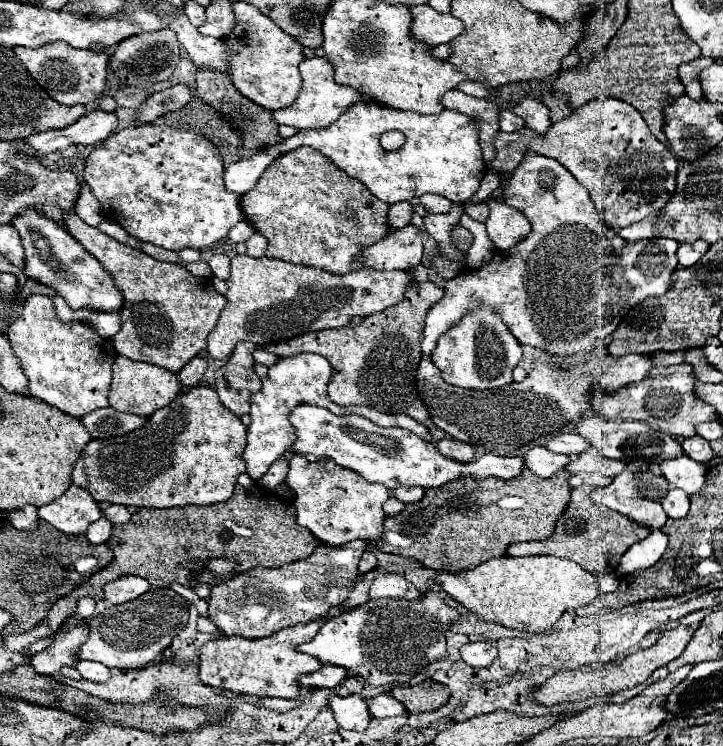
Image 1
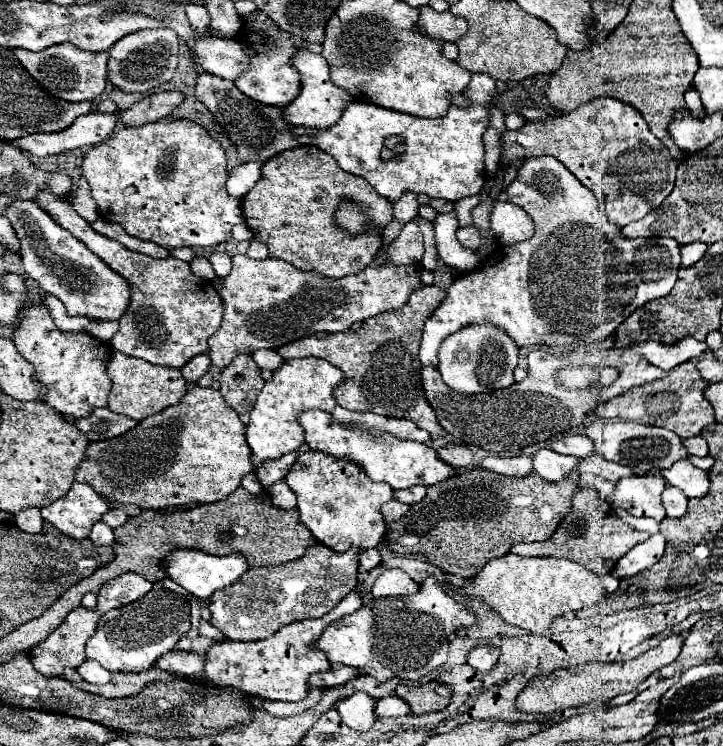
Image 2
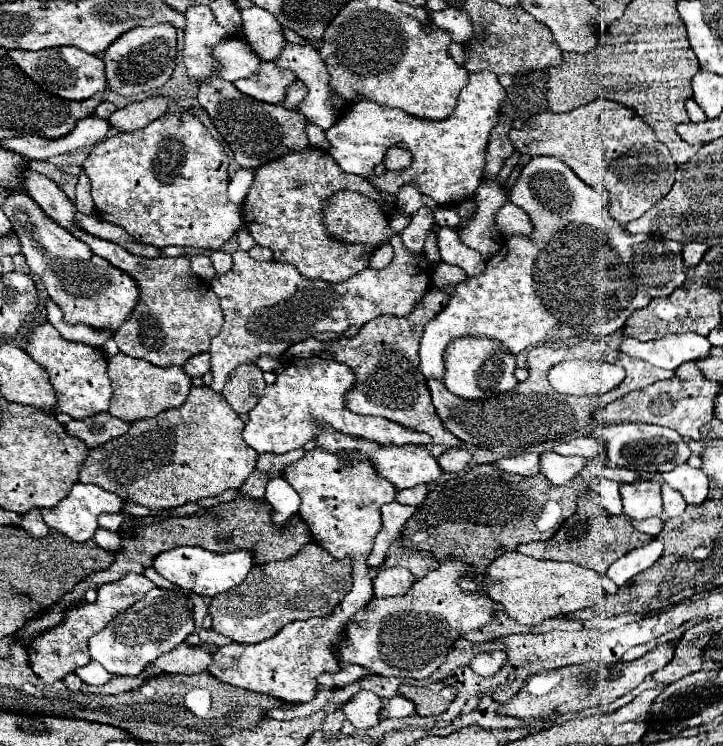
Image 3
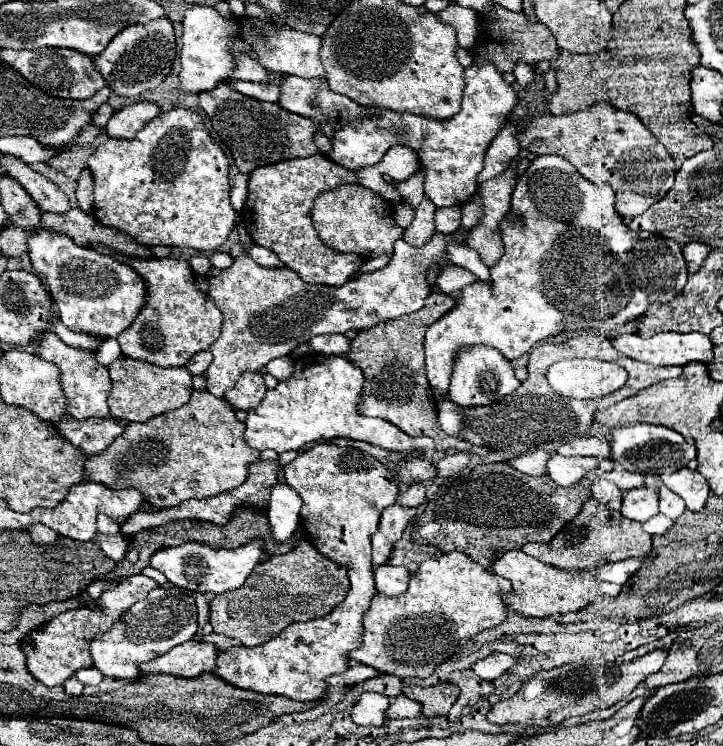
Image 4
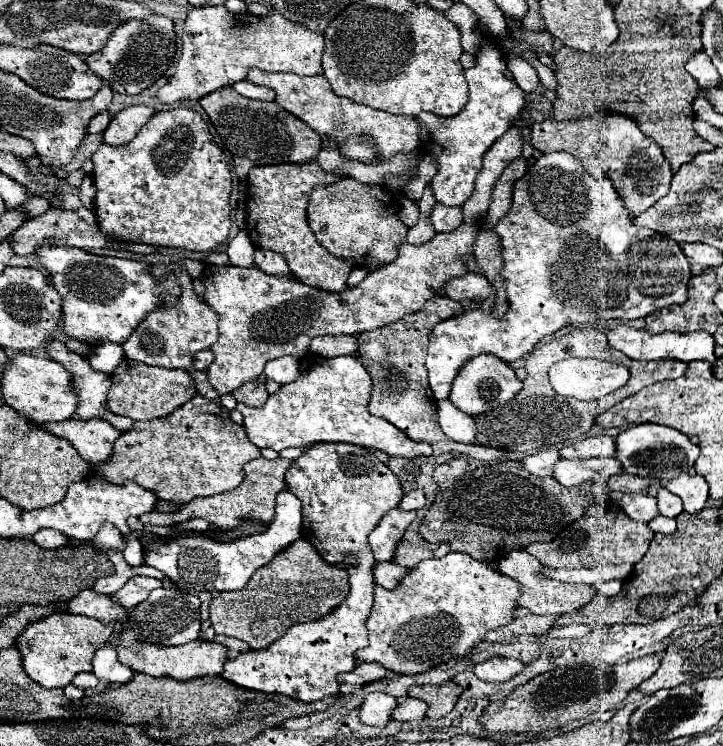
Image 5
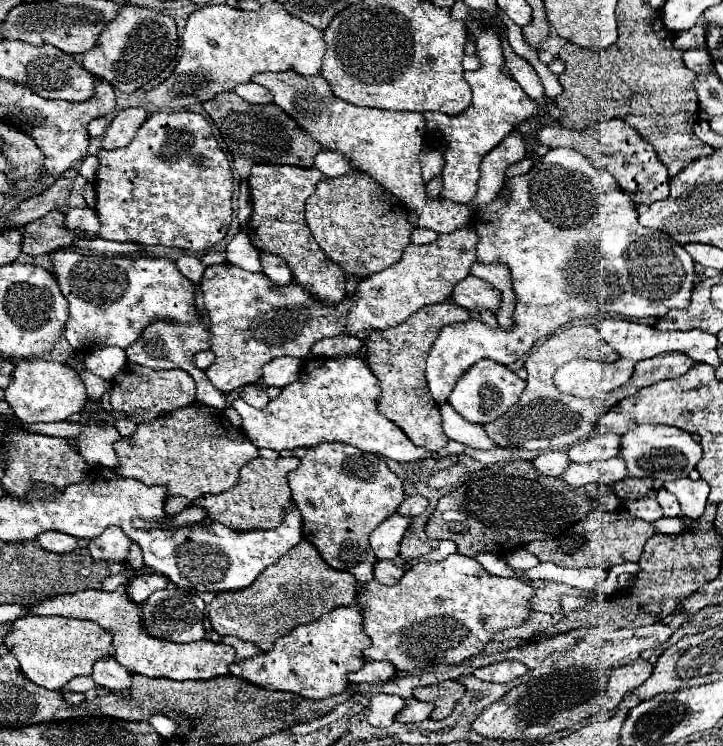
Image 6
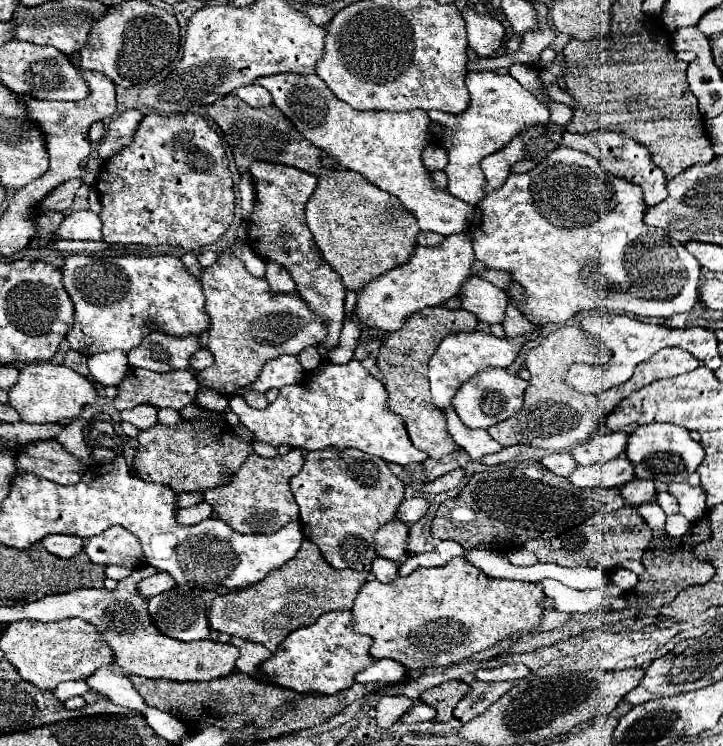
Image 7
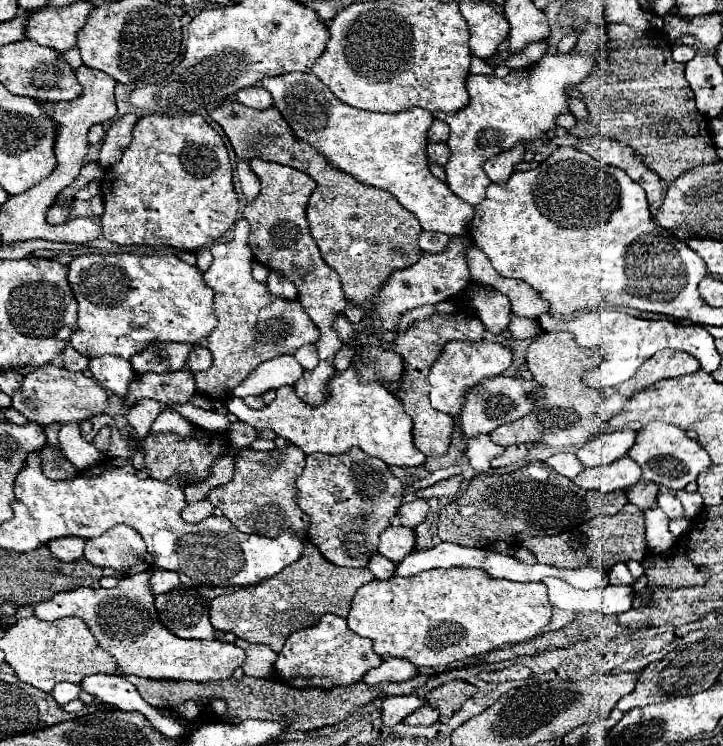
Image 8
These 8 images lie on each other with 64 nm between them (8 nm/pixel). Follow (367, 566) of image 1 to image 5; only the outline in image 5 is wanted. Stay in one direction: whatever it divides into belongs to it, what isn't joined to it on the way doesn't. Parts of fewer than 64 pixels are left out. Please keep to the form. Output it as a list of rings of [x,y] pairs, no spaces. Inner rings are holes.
[[[394,508],[380,520],[378,528],[372,530],[372,534],[368,536],[376,562],[386,562],[394,558],[394,550],[414,518],[416,512],[404,512],[402,508]]]

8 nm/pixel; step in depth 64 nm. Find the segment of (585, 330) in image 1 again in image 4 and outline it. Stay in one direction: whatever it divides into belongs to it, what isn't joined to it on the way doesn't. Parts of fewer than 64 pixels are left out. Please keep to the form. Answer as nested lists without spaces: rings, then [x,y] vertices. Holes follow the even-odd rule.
[[[538,156],[516,180],[512,192],[512,210],[502,220],[500,232],[504,242],[504,256],[496,266],[492,266],[490,282],[464,288],[456,308],[426,330],[426,376],[432,390],[442,396],[448,392],[454,360],[462,348],[492,346],[504,358],[516,360],[530,352],[536,342],[564,330],[610,334],[616,326],[642,316],[650,304],[666,304],[678,298],[688,280],[688,266],[678,242],[650,232],[630,230],[614,210],[612,188],[608,184],[594,184],[586,180],[562,156]],[[604,252],[610,254],[610,260],[616,260],[614,264],[608,264],[608,270],[620,266],[626,274],[616,272],[614,276],[608,276],[606,264],[602,264],[606,260]],[[568,292],[578,292],[578,324],[568,324]]]

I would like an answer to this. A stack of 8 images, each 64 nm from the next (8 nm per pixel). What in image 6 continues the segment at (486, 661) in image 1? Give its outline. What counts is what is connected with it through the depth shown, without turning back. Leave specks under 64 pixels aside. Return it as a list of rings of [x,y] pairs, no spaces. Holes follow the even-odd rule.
[[[498,662],[474,670],[474,676],[484,682],[510,682],[514,678],[524,676],[526,672],[528,668],[522,662]]]

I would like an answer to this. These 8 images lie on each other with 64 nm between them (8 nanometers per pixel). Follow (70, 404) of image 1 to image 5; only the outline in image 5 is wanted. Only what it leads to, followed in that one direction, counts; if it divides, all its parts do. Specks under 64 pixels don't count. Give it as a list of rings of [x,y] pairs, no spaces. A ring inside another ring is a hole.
[[[52,340],[46,350],[52,360],[60,362],[62,366],[66,366],[66,370],[72,372],[72,382],[74,382],[72,386],[78,394],[76,414],[82,420],[90,420],[96,416],[96,418],[110,420],[120,432],[128,432],[128,428],[132,428],[134,422],[130,418],[122,418],[108,412],[106,399],[112,384],[110,376],[92,370],[86,358],[74,354],[58,340]]]

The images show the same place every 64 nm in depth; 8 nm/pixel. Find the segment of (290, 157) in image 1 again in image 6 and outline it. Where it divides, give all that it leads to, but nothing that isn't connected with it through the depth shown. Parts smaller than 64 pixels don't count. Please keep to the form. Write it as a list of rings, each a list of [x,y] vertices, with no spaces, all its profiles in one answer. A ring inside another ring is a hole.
[[[254,164],[248,186],[252,198],[252,216],[248,222],[248,236],[252,244],[266,254],[274,254],[286,260],[292,270],[294,282],[302,286],[310,296],[320,300],[320,304],[336,306],[344,300],[346,278],[338,264],[328,262],[322,248],[316,244],[314,236],[306,228],[304,204],[320,180],[326,176],[318,168],[298,168],[298,166],[274,166],[274,164]]]

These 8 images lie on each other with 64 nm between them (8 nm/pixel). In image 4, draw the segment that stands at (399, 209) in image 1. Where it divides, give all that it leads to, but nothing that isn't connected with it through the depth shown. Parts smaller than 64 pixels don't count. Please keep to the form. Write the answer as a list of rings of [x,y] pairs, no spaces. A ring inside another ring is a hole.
[[[420,170],[420,172],[412,174],[408,180],[396,184],[396,190],[400,192],[402,200],[408,202],[412,208],[416,208],[416,206],[420,204],[420,200],[424,198],[424,188],[422,188],[422,184],[424,184],[424,174],[426,174],[426,172]]]

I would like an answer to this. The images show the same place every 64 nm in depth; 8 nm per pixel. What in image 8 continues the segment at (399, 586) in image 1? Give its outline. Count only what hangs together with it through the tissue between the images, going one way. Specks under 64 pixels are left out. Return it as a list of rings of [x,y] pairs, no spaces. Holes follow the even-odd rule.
[[[374,554],[374,556],[370,558],[370,562],[368,562],[368,568],[370,568],[370,572],[372,572],[378,580],[388,580],[388,578],[394,576],[396,564],[394,564],[392,560],[384,558],[382,554]]]

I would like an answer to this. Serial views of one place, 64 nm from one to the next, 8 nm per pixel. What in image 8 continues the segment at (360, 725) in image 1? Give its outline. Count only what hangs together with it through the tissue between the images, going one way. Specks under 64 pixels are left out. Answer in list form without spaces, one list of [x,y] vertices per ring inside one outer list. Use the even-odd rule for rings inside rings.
[[[410,694],[410,696],[388,696],[382,702],[382,722],[384,726],[396,726],[400,724],[406,716],[422,708],[426,700]]]

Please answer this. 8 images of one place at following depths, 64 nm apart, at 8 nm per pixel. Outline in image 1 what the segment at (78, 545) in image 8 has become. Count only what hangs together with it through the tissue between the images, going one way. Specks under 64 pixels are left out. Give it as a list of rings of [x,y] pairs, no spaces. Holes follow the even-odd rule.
[[[24,506],[14,512],[6,512],[8,522],[18,530],[34,530],[38,528],[38,508],[36,506]]]

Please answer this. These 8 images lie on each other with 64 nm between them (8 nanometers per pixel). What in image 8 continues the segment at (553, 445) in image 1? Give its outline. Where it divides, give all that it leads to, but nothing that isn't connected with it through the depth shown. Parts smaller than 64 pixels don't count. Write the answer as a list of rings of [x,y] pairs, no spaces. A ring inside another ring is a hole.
[[[636,430],[602,432],[578,450],[578,460],[584,466],[604,466],[626,456],[636,442]]]

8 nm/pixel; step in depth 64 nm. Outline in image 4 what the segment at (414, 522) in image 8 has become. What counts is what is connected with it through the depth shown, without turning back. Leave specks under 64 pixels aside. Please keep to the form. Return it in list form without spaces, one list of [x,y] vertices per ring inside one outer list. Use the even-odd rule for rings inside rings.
[[[412,484],[408,490],[404,490],[398,496],[398,504],[406,506],[406,508],[418,508],[424,502],[426,502],[426,498],[424,498],[424,486],[422,484]]]

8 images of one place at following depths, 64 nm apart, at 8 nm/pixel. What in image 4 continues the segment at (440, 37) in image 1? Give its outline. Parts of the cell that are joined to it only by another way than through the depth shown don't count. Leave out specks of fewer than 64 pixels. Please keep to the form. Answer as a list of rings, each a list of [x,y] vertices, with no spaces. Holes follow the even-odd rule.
[[[450,4],[446,10],[438,12],[440,20],[456,28],[458,34],[458,44],[466,50],[474,48],[476,38],[478,38],[478,16],[472,8],[464,8],[458,4]]]

